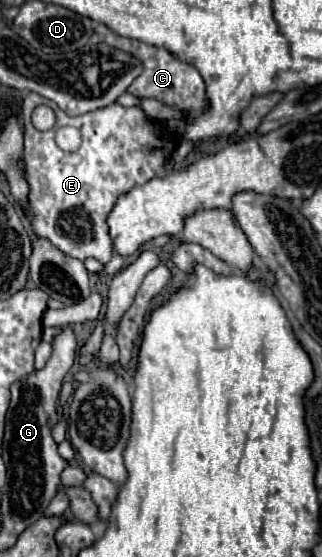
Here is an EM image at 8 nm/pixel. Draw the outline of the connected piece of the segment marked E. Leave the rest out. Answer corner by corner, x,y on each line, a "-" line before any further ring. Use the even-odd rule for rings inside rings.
26,93
22,117
24,117
24,125
26,125
24,165
26,165
26,179
30,183
32,229
34,229
34,233
40,235
40,237
46,237
52,245
56,245
60,251
64,251
70,257
76,257
80,261
84,261
86,257
94,257
100,263
108,263
110,257
114,255
114,247
112,247
112,239
108,235
106,215
110,213
118,195
130,191
132,187
138,187
146,181
150,181
154,177
166,175
164,161
172,155
172,151
176,147
176,139
170,137
170,135
156,135
152,121
144,115
144,111
140,107
122,107
118,103
90,111
90,113
84,113
84,115
68,117
62,109
58,109
58,105
54,105
54,101
46,99
38,93
-
36,105
48,105
48,107
54,109
56,125
50,131
38,131
30,123
30,115
32,115
-
64,125
72,125
82,133
82,145
76,153
62,151
54,141
58,127
64,127
-
102,151
104,151
104,169
90,169
90,155
92,155
92,159
96,159
96,155
100,159

